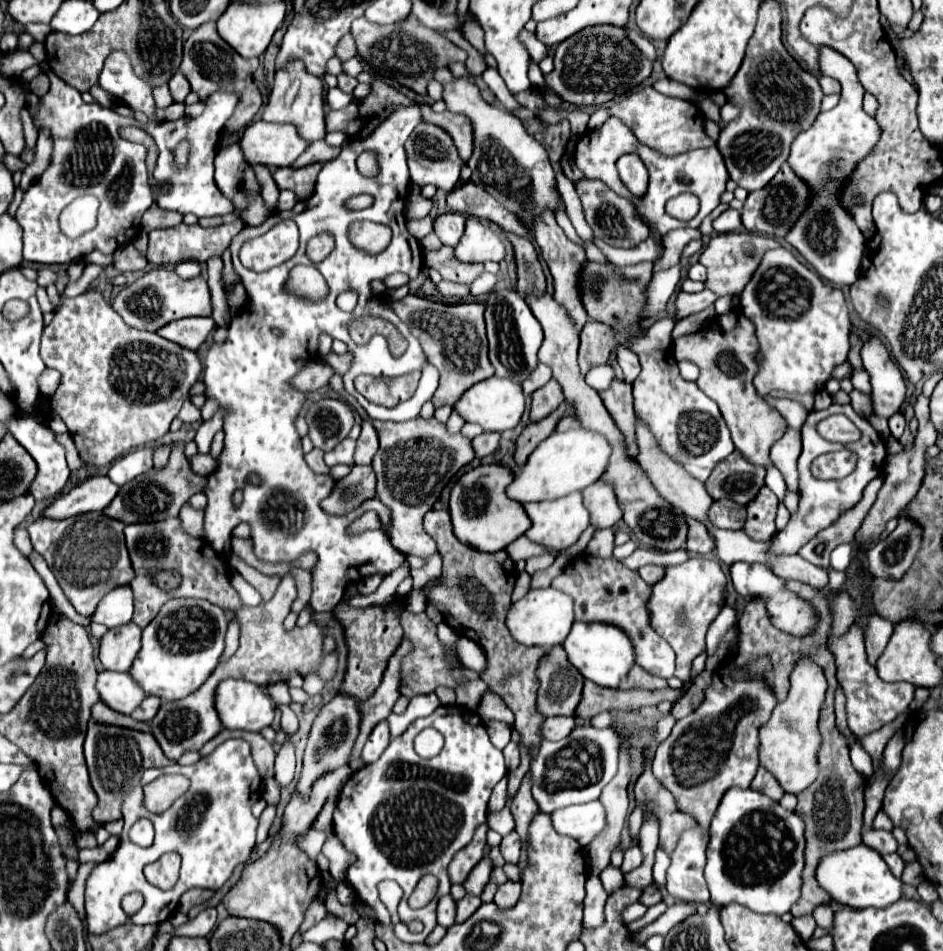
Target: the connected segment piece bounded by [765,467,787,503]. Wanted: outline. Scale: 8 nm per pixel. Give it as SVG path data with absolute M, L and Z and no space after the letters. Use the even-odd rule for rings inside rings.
M769 467L767 469L767 477L765 477L765 485L767 487L771 487L773 489L773 493L777 495L777 499L783 503L783 499L785 499L785 495L787 495L787 485L785 485L785 481L783 481L783 477L781 477L781 473L773 467Z

